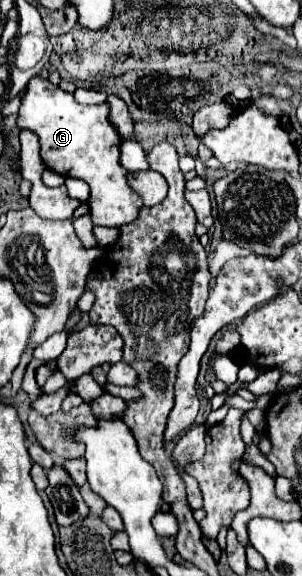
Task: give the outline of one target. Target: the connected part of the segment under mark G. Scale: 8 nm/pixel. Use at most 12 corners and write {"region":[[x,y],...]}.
{"region":[[40,75],[18,127],[48,169],[90,185],[94,225],[142,207],[120,167],[108,105],[80,105]]}

